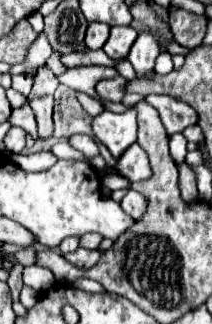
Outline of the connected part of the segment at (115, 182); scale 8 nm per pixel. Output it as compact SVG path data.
M104 175L104 177L100 179L100 183L102 183L102 187L106 187L106 189L110 189L110 191L126 189L126 187L130 185L130 181L126 181L126 179L120 177L120 175Z

